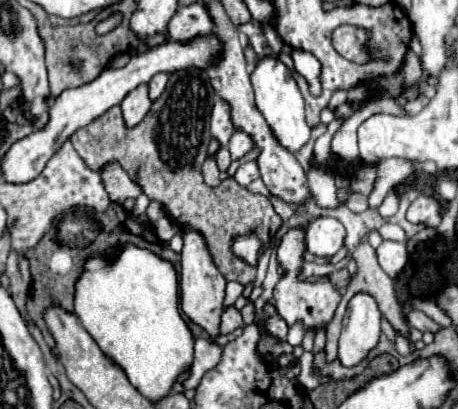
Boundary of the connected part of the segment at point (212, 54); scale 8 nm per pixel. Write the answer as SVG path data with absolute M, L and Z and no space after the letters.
M214 35L208 37L196 37L188 43L176 43L176 41L168 41L164 45L158 45L150 51L144 51L142 55L134 55L130 59L130 63L122 69L104 69L94 81L80 85L76 89L64 89L54 103L50 105L48 111L48 123L44 125L44 129L38 129L34 133L30 133L28 137L22 137L20 141L16 141L10 151L4 155L2 159L2 173L4 179L8 183L26 183L36 179L46 163L50 161L50 157L56 153L56 149L60 149L60 145L70 139L80 127L92 123L96 117L100 117L102 113L106 113L110 107L120 105L120 101L140 83L148 83L152 79L152 75L166 71L166 73L174 73L178 69L188 69L188 67L208 67L214 63L216 55L220 53L220 43Z

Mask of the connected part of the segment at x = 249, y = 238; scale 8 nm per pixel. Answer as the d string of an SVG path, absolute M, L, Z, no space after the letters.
M254 233L244 235L244 237L236 239L236 243L234 243L234 253L238 257L242 257L250 265L258 263L258 249L260 249L260 241L258 241L258 237Z

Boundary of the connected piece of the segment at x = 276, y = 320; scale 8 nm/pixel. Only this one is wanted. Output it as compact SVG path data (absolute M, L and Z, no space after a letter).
M278 315L270 317L270 319L266 321L266 329L268 329L272 335L276 335L278 339L286 339L286 331L288 331L288 325L284 323L284 319L282 319L282 317L278 317Z

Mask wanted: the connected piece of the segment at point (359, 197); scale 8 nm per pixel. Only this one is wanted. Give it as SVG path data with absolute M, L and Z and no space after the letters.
M352 193L346 201L346 207L354 213L362 213L366 207L368 207L368 199L362 195L362 193Z

